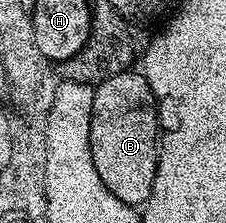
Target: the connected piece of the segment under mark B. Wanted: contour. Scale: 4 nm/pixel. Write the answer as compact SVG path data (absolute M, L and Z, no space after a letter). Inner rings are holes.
M128 71L105 79L100 85L94 86L93 111L89 123L89 143L93 155L93 167L97 167L97 175L101 175L101 183L121 199L121 203L142 207L153 191L153 179L157 175L159 162L159 110L157 99L144 79L142 72Z

